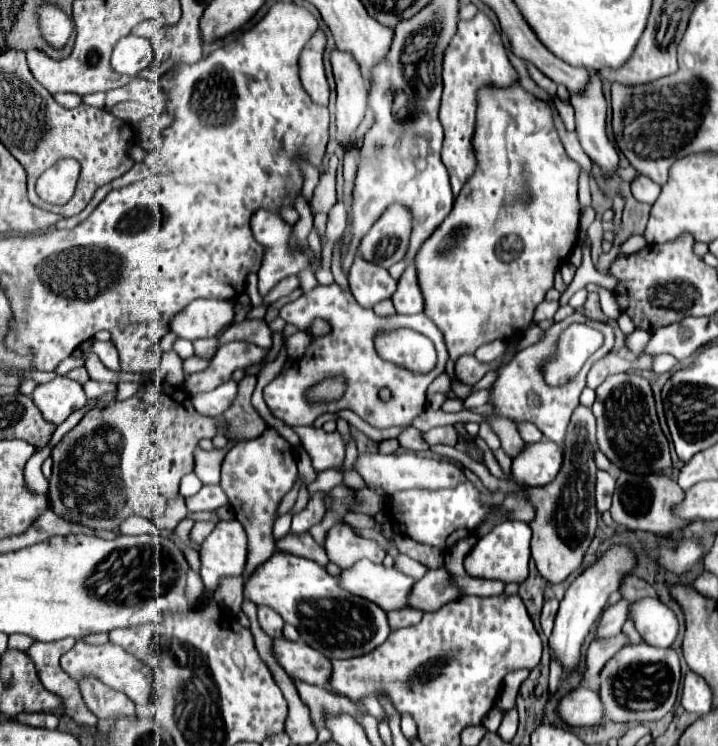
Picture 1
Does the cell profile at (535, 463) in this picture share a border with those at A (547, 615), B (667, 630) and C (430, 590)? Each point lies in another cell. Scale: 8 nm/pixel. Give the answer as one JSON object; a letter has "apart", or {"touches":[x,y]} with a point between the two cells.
{"A":"apart","B":"apart","C":"apart"}

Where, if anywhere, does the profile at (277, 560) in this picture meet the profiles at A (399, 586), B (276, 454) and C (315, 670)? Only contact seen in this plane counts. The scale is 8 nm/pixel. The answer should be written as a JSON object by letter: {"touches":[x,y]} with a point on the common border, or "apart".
{"A":{"touches":[358,596]},"B":{"touches":[259,565]},"C":{"touches":[315,650]}}

